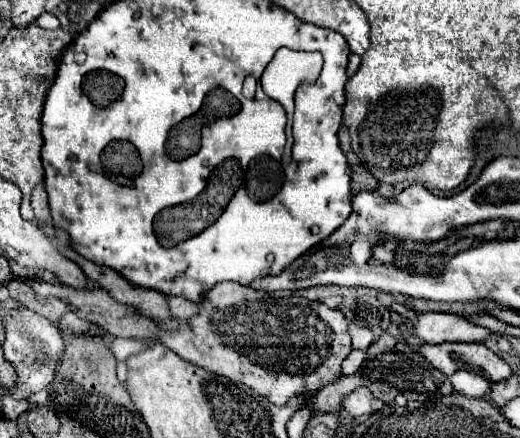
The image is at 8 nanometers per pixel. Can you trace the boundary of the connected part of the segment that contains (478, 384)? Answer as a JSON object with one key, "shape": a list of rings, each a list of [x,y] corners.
{"shape":[[[465,370],[455,372],[449,380],[451,380],[455,392],[465,394],[469,398],[473,398],[473,396],[485,396],[487,390],[489,390],[489,382],[485,378],[475,376],[471,372],[465,372]]]}

